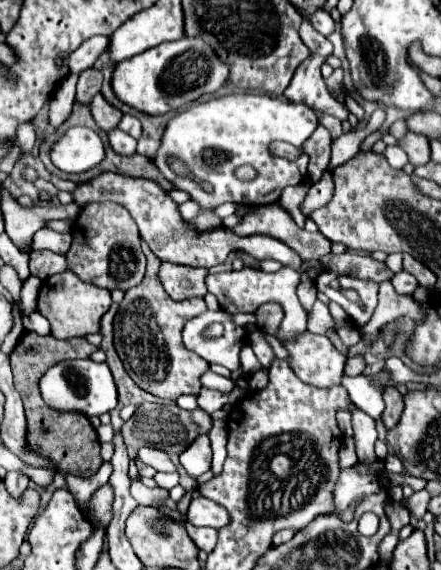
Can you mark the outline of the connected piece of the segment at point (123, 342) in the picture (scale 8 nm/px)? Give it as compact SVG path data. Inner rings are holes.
M141 241L141 249L147 257L147 273L137 287L125 293L125 299L119 305L119 311L113 321L115 349L125 365L125 371L147 393L173 401L179 395L197 395L197 391L201 389L199 377L209 369L209 363L205 363L205 359L201 359L199 355L193 355L193 351L183 345L181 331L189 319L199 313L205 313L207 305L203 299L169 299L157 277L161 261L151 253L145 241Z

